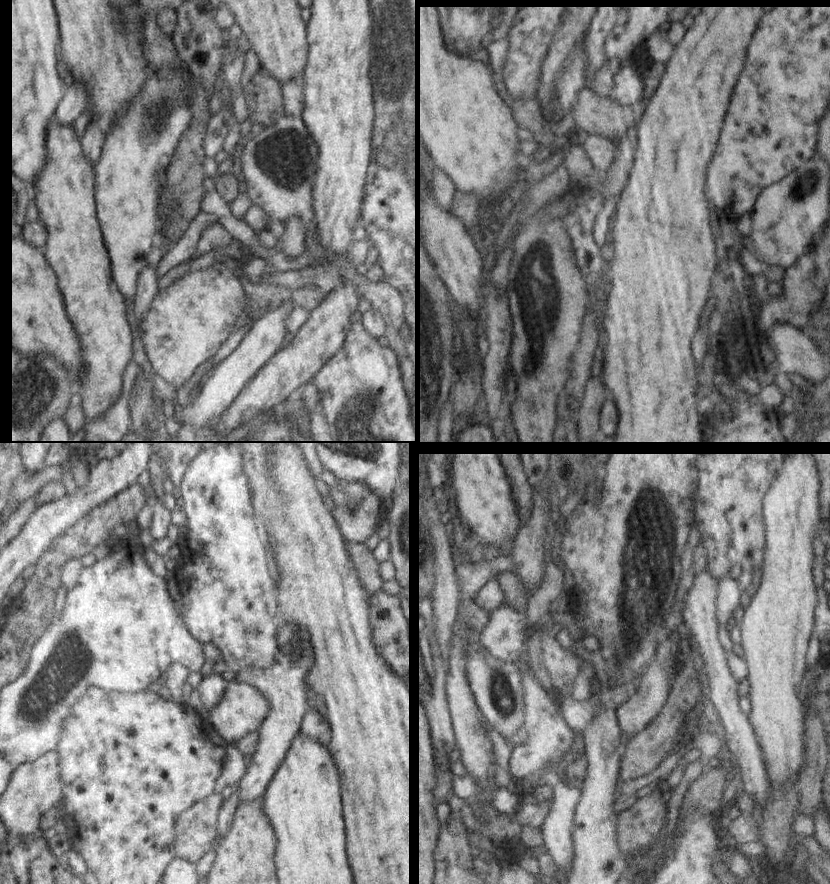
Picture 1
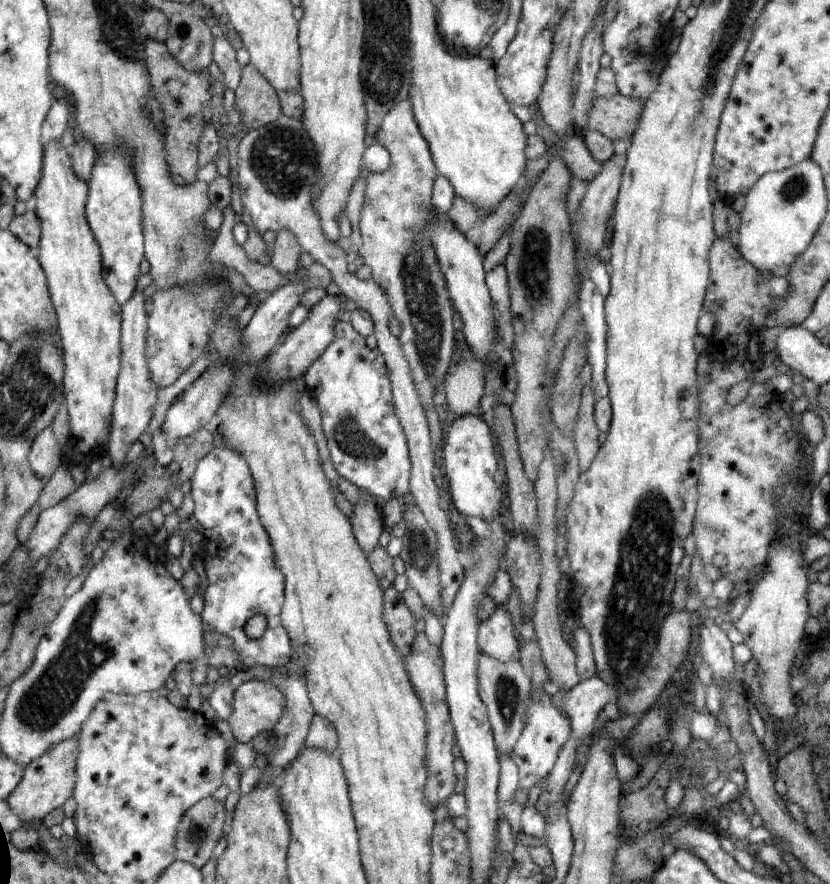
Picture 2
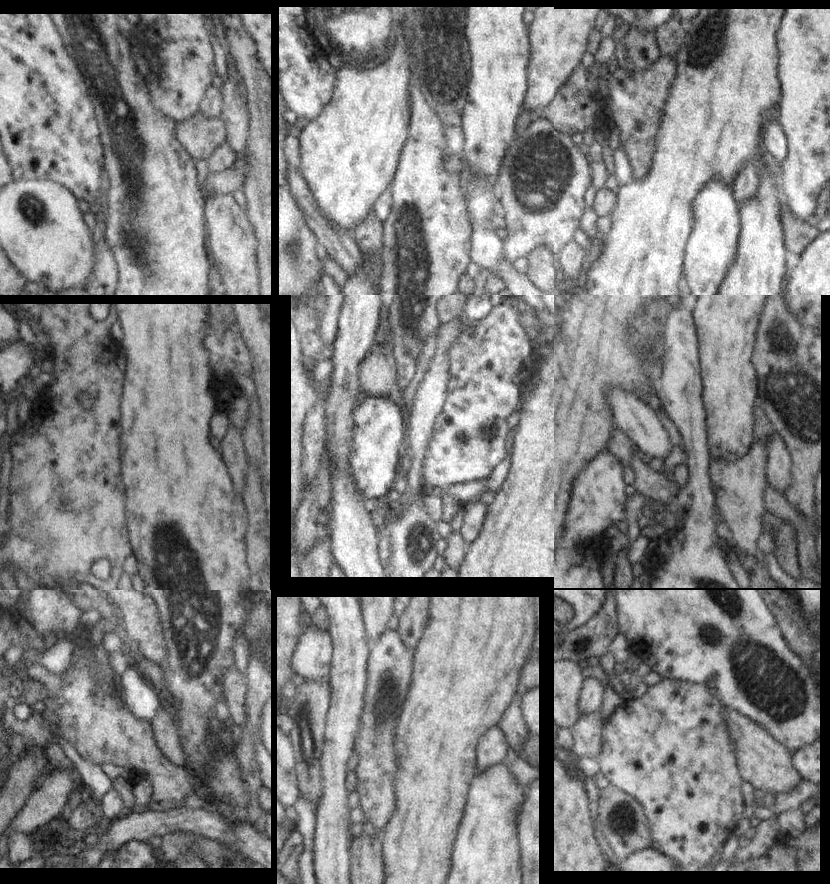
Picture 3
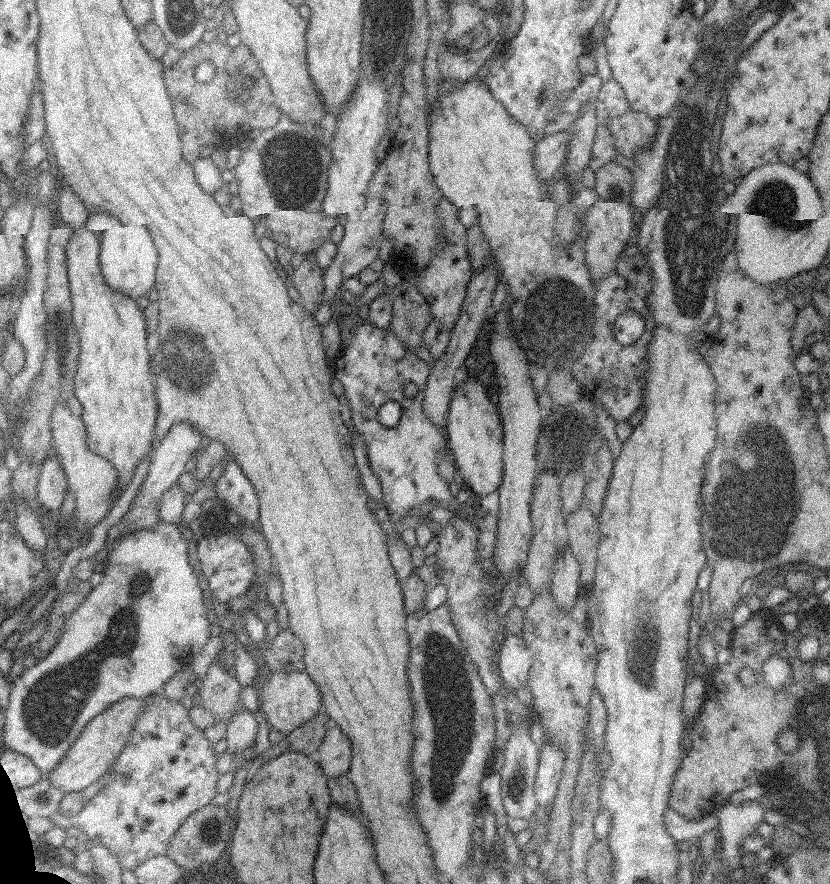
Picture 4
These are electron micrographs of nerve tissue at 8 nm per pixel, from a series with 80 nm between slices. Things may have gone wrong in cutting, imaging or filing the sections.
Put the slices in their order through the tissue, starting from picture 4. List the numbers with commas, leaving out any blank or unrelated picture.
4, 3, 2, 1

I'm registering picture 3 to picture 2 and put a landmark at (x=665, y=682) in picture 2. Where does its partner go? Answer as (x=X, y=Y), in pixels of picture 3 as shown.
(x=158, y=666)

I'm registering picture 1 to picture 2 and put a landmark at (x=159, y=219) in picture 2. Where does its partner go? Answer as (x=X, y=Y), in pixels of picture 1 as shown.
(x=171, y=218)

